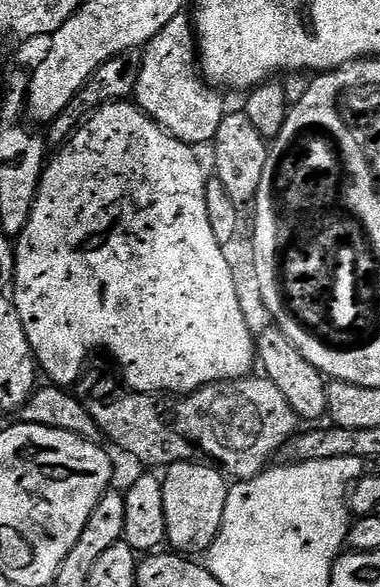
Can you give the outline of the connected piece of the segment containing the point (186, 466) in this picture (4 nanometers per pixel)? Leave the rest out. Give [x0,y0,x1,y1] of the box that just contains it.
[161,462,229,556]

